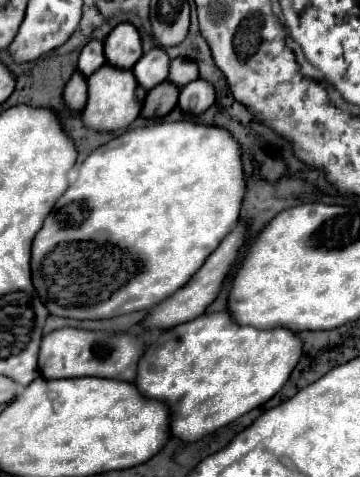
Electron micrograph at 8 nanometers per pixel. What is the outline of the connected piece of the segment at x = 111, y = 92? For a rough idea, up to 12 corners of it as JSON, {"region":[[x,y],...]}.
{"region":[[104,63],[88,77],[84,123],[128,127],[146,89],[130,69]]}

